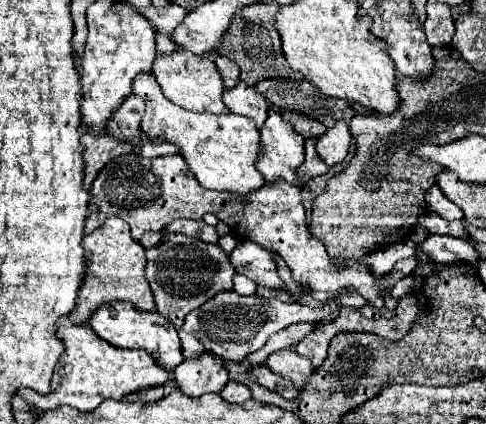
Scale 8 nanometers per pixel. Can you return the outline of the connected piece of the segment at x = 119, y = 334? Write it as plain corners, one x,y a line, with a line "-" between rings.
112,302
100,310
96,310
96,314
92,314
90,318
90,326
94,328
94,332
104,338
106,342
110,342
112,346
118,348
140,348
146,350
160,368
172,372
182,360
182,348
180,348
180,340
178,340
178,332
176,328
160,314
156,312
136,312
134,306
130,306
128,302

